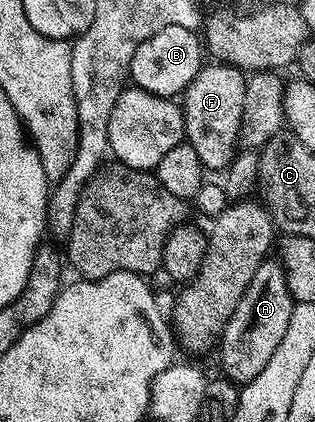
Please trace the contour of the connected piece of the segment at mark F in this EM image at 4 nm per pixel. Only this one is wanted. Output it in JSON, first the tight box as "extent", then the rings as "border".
{"extent":[180,61,247,172],"border":[[[210,61],[200,69],[200,73],[196,73],[181,96],[180,106],[186,126],[185,142],[196,149],[207,172],[224,172],[235,157],[239,146],[238,134],[243,116],[246,81],[247,76],[237,67],[221,61]]]}

